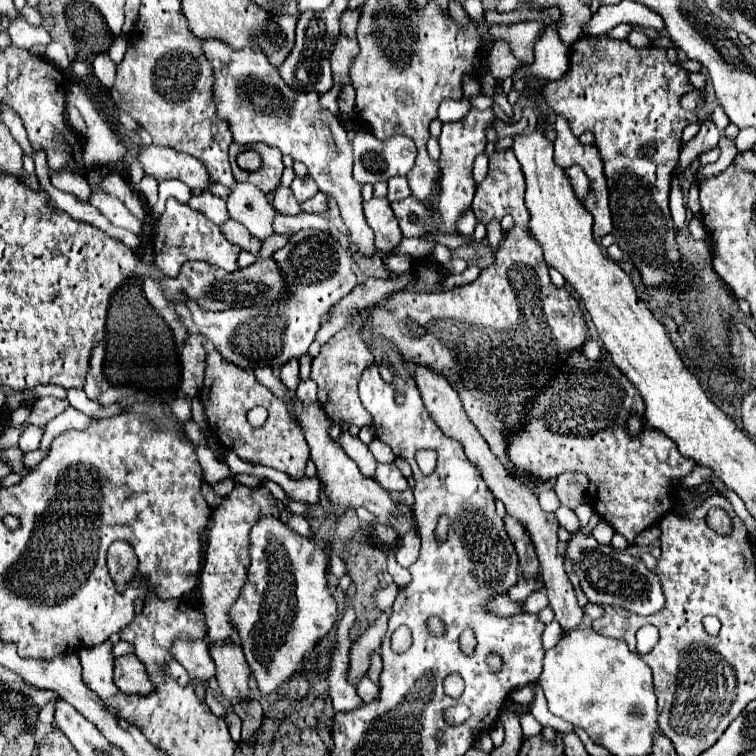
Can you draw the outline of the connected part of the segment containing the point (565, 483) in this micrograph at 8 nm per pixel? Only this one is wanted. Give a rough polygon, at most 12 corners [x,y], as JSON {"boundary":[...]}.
{"boundary":[[565,472],[555,482],[563,506],[575,510],[589,478]]}

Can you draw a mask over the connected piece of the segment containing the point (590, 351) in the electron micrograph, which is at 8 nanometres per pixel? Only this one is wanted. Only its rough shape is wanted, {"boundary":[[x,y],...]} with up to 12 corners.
{"boundary":[[587,338],[581,346],[589,360],[601,358],[597,340]]}

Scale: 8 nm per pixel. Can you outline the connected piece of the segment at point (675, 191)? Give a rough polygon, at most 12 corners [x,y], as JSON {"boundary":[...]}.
{"boundary":[[677,176],[671,178],[671,216],[677,232],[685,224],[683,190]]}

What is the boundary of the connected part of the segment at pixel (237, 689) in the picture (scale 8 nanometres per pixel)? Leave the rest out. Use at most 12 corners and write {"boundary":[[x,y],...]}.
{"boundary":[[235,642],[209,648],[229,702],[249,702],[251,670]]}

